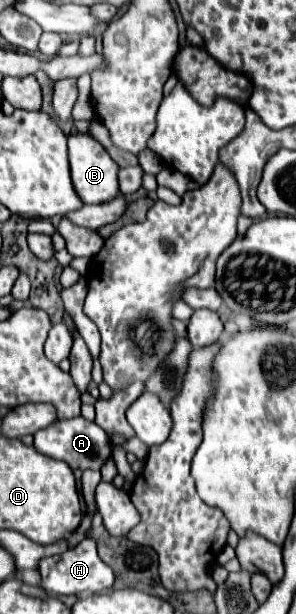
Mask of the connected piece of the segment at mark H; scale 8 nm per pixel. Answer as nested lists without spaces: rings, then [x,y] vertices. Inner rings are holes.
[[[86,537],[74,549],[68,549],[62,555],[40,559],[38,573],[40,573],[40,587],[44,591],[48,591],[50,595],[78,595],[78,597],[80,595],[94,595],[94,593],[106,593],[114,585],[114,573],[98,557],[96,539],[92,539],[92,537]]]

